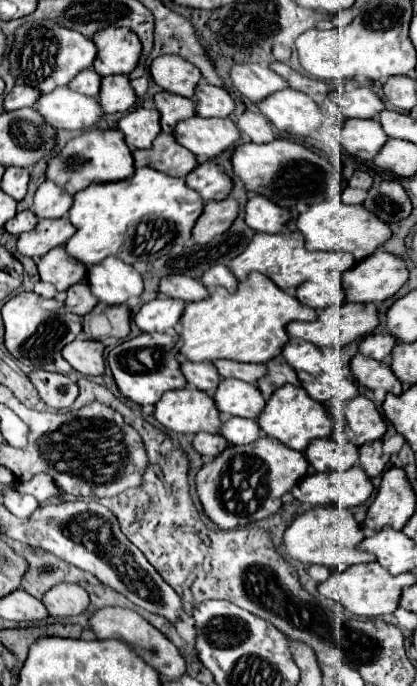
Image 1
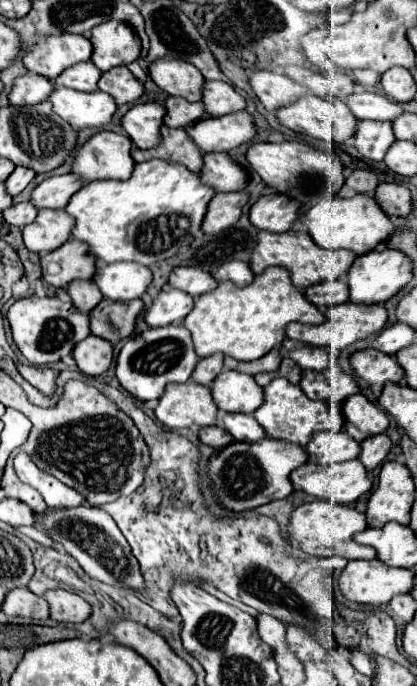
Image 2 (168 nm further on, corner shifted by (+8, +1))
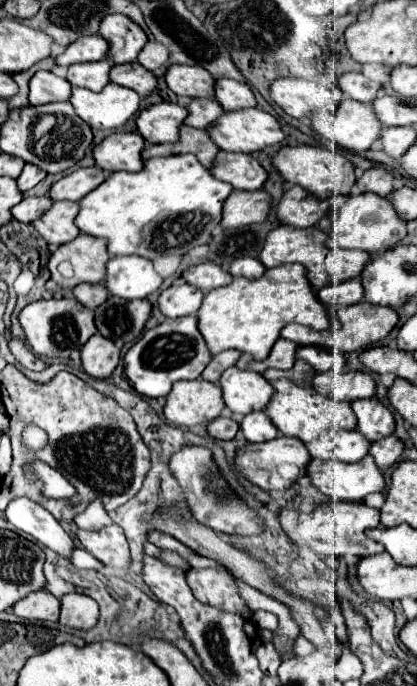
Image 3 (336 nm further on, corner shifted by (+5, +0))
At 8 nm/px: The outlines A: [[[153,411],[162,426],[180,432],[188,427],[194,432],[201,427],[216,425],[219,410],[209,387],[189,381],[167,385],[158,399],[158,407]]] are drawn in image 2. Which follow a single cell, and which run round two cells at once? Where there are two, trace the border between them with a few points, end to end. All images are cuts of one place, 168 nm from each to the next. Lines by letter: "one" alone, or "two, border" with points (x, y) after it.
A: one

